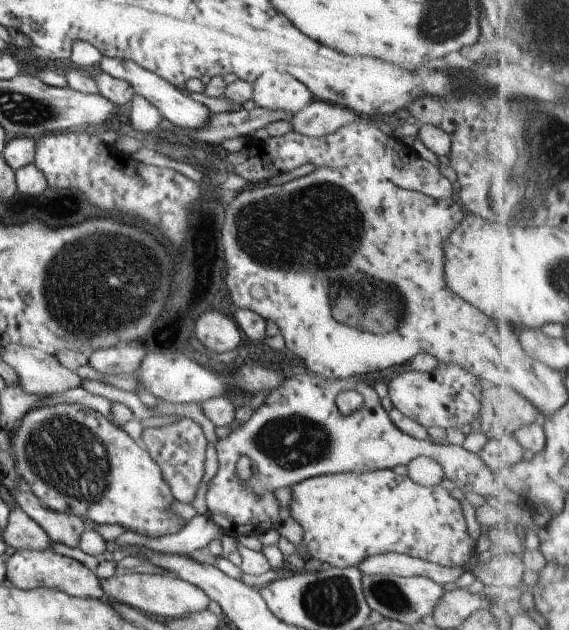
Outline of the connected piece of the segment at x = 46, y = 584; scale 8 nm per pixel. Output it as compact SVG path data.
M22 549L4 559L6 582L20 590L35 588L53 588L67 592L71 596L89 596L89 598L101 598L101 586L87 567L77 560L67 556L59 556L52 550L31 551Z

